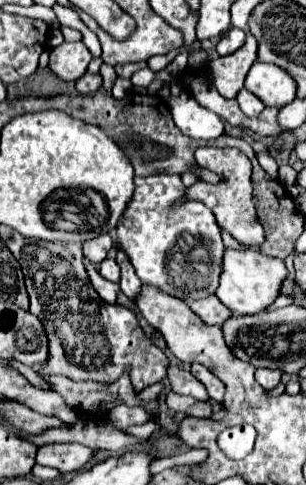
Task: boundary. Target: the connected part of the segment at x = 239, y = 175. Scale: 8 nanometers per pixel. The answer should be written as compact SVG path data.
M201 147L195 151L195 159L200 167L211 170L219 175L225 175L225 181L219 185L211 183L193 183L185 193L189 201L201 201L207 205L221 229L229 231L239 243L263 243L263 227L257 221L255 207L251 201L251 161L237 149L215 149L215 147Z

